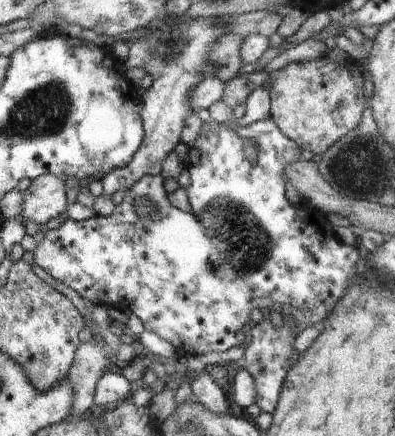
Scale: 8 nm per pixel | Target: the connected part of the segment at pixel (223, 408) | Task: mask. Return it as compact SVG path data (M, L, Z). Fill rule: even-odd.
M208 369L195 373L190 381L194 400L199 401L205 408L214 413L230 413L231 404L225 387L221 387L212 380Z

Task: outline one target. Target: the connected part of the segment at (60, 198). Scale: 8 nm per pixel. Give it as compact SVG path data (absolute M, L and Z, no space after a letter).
M52 174L32 180L28 189L23 193L19 219L23 223L32 221L44 228L49 220L66 213L69 204L64 183Z

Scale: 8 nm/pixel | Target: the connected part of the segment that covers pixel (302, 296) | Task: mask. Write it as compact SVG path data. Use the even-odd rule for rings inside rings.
M269 117L262 121L255 121L242 126L238 120L222 123L210 131L202 131L194 140L194 144L189 146L189 153L195 157L190 163L190 187L187 190L191 212L182 212L174 208L169 200L168 193L164 189L165 179L161 175L147 175L139 181L133 189L126 192L124 200L110 216L97 216L84 221L66 220L57 230L49 230L45 233L45 238L38 246L32 250L34 252L34 264L44 269L46 273L54 277L58 282L76 291L82 298L96 304L106 305L119 310L125 310L128 314L135 314L144 323L145 331L154 332L159 340L170 342L174 349L184 350L184 354L206 354L208 352L225 352L232 347L244 346L245 338L242 328L251 324L251 311L260 309L267 312L281 312L284 321L294 321L299 332L314 326L320 326L326 322L331 311L347 292L347 287L351 284L351 279L357 276L358 261L361 256L356 246L344 244L335 234L333 226L322 213L312 210L312 208L298 208L296 201L292 201L287 193L288 180L285 174L285 167L292 162L301 159L301 149L290 138L278 129L274 120ZM246 140L252 141L259 148L257 162L252 165L246 161L243 145ZM136 200L148 200L152 205L152 214L148 216L138 216L134 210Z

